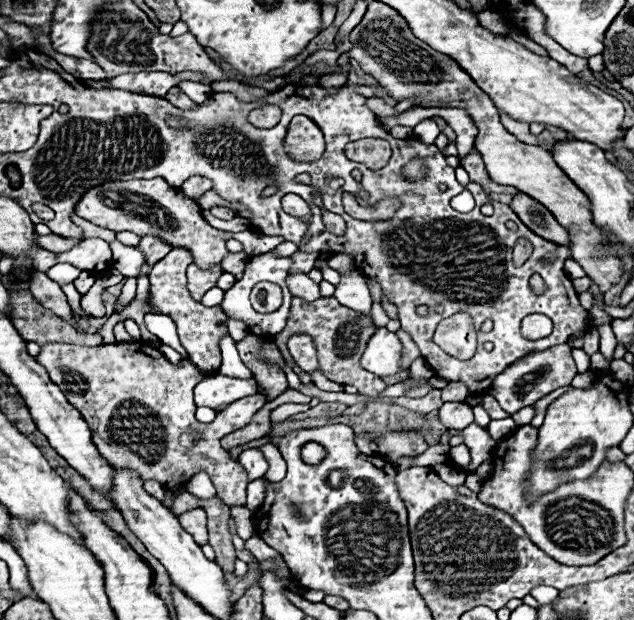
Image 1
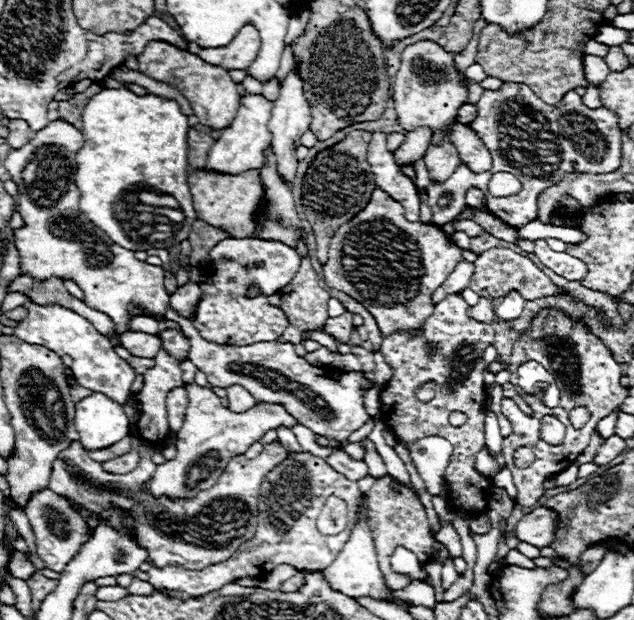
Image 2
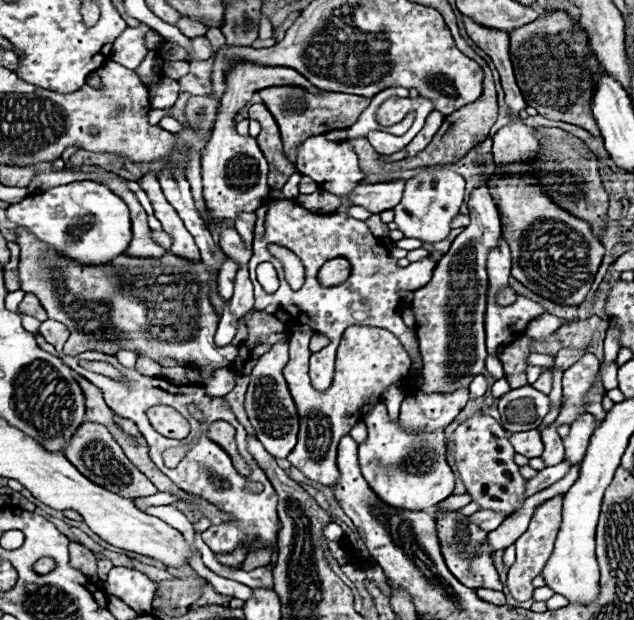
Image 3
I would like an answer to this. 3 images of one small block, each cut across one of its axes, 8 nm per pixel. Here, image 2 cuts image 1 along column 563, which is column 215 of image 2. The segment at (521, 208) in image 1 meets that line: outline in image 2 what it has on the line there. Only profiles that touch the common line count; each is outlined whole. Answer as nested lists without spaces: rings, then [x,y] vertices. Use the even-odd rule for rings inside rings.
[[[196,220],[192,224],[192,230],[190,230],[190,244],[192,244],[192,252],[190,252],[190,264],[192,266],[204,266],[208,264],[208,252],[224,238],[230,238],[228,232],[216,228],[216,226],[210,226],[208,222],[204,220]]]

